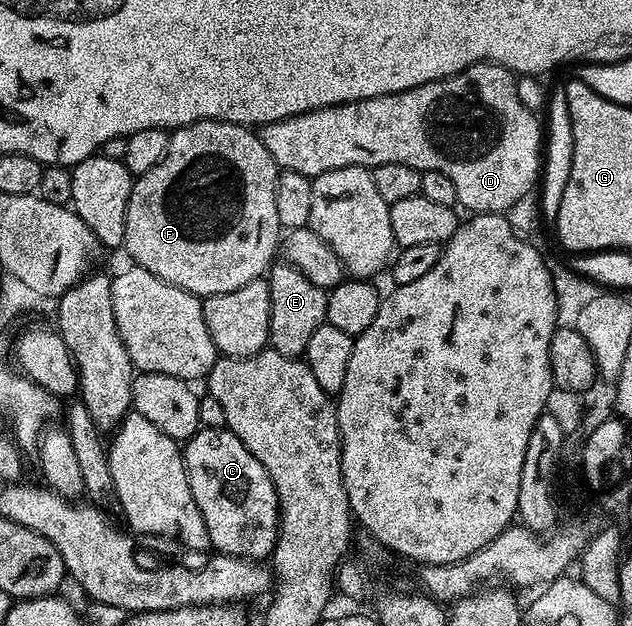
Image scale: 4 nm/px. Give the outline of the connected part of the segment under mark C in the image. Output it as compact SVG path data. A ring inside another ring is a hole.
M199 428L191 438L185 439L184 461L188 484L192 488L196 508L200 508L200 516L204 516L211 547L217 553L227 554L233 558L269 559L274 553L274 545L278 539L278 497L264 464L260 464L260 460L256 460L256 456L252 456L252 452L244 448L241 440L225 428Z

